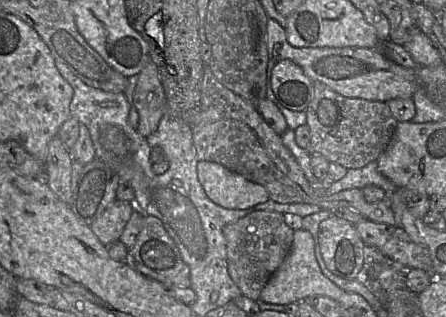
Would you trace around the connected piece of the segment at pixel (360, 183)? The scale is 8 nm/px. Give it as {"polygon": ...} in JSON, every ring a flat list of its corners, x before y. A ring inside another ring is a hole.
{"polygon":[[372,161,362,168,348,169,345,176,338,181,334,181,328,190,335,194,347,189,362,189,368,185,382,188,387,195,398,189,377,170,377,162]]}

